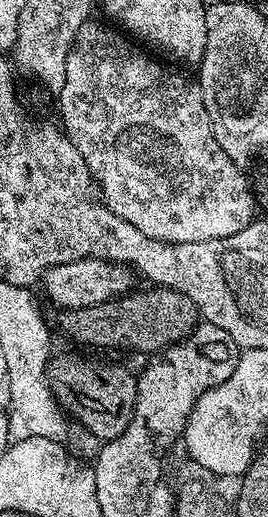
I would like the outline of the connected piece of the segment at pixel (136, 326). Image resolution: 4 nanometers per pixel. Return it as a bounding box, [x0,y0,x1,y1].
[60,286,199,354]

